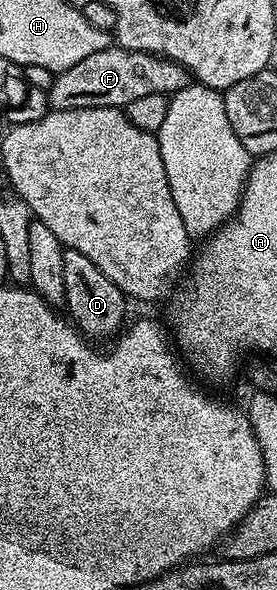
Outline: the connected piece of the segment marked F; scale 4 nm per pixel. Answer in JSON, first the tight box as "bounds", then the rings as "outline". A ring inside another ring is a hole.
{"bounds":[47,43,189,110],"outline":[[[112,43],[107,49],[93,51],[81,63],[73,63],[65,71],[55,74],[51,88],[47,90],[47,98],[51,101],[52,110],[71,108],[115,108],[125,107],[133,103],[133,99],[142,99],[144,95],[157,95],[165,93],[174,95],[189,84],[189,74],[182,69],[175,61],[168,57],[159,57],[155,53],[142,53],[141,51],[129,51],[120,49],[118,44]]]}

